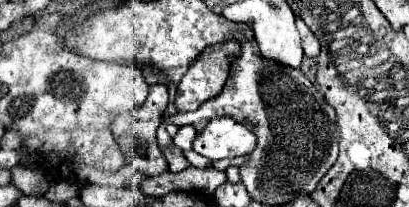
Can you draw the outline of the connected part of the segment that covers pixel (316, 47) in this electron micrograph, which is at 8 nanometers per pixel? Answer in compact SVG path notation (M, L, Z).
M296 17L296 27L298 27L298 31L300 31L300 35L302 35L302 49L304 49L304 55L306 57L318 57L318 53L320 53L320 43L318 43L318 39L316 39L316 35L310 31L310 27L300 19L300 17Z

